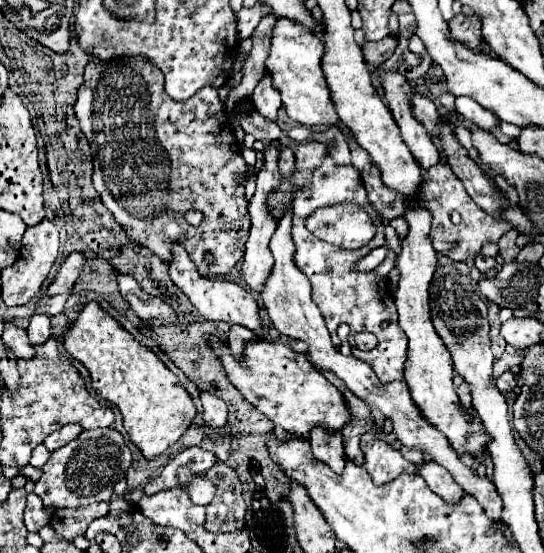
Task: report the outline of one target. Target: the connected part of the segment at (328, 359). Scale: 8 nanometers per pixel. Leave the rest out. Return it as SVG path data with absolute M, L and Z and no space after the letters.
M286 211L286 215L280 219L276 233L270 239L270 251L274 255L274 267L270 271L270 277L266 279L262 291L258 293L260 299L264 301L264 307L274 323L274 327L286 335L286 337L294 337L300 341L308 343L308 357L310 361L326 371L336 375L358 399L362 399L368 407L376 407L384 413L386 419L390 419L392 423L392 435L408 447L416 447L422 453L428 453L438 465L442 465L452 477L454 481L464 489L464 493L470 493L486 511L486 515L492 521L500 521L502 519L502 499L494 487L494 483L486 477L486 475L478 475L476 471L472 471L470 467L466 467L462 463L462 459L458 457L458 453L450 447L450 441L434 427L426 421L426 417L420 413L420 409L416 407L416 403L410 397L410 389L404 381L394 381L394 383L378 383L378 377L374 375L372 367L356 357L344 357L338 347L332 343L330 333L324 325L324 317L320 313L320 309L314 305L312 297L310 297L310 281L306 279L306 275L302 275L302 271L298 271L298 267L294 265L294 243L290 237L290 227L292 227L292 211Z

